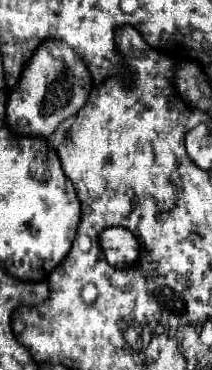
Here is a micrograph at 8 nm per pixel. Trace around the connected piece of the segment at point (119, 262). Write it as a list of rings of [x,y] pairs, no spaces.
[[[106,228],[100,234],[100,246],[106,254],[106,260],[114,268],[128,268],[138,260],[140,246],[136,236],[126,228]]]

